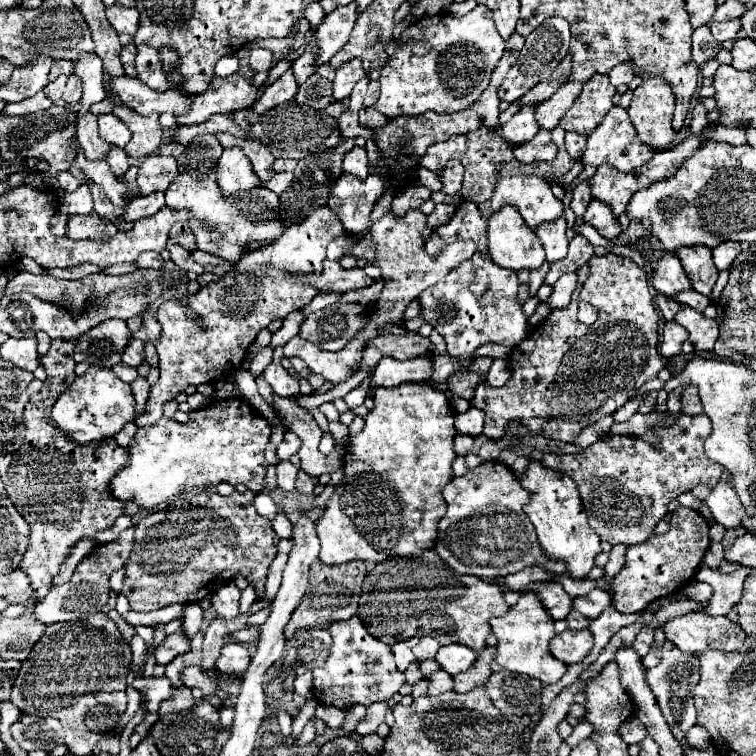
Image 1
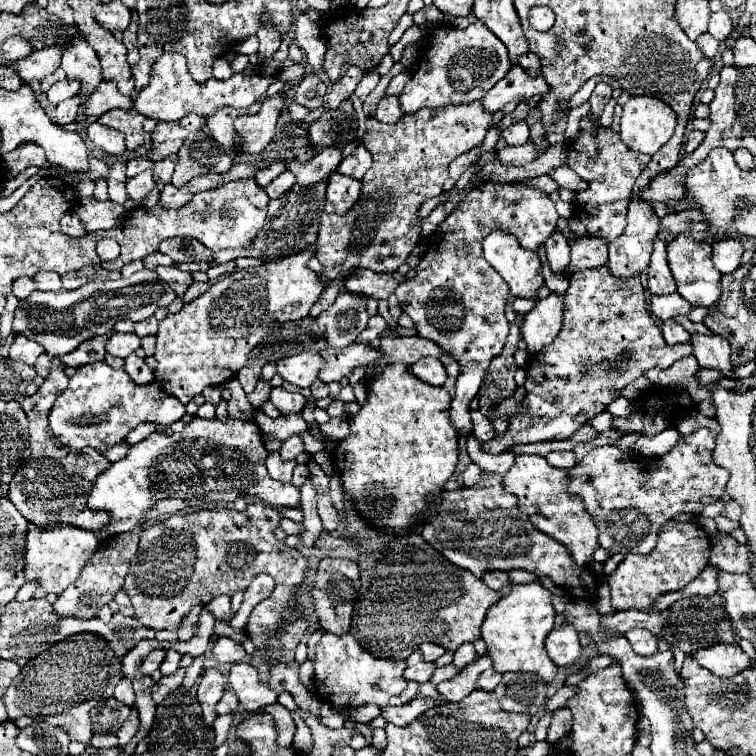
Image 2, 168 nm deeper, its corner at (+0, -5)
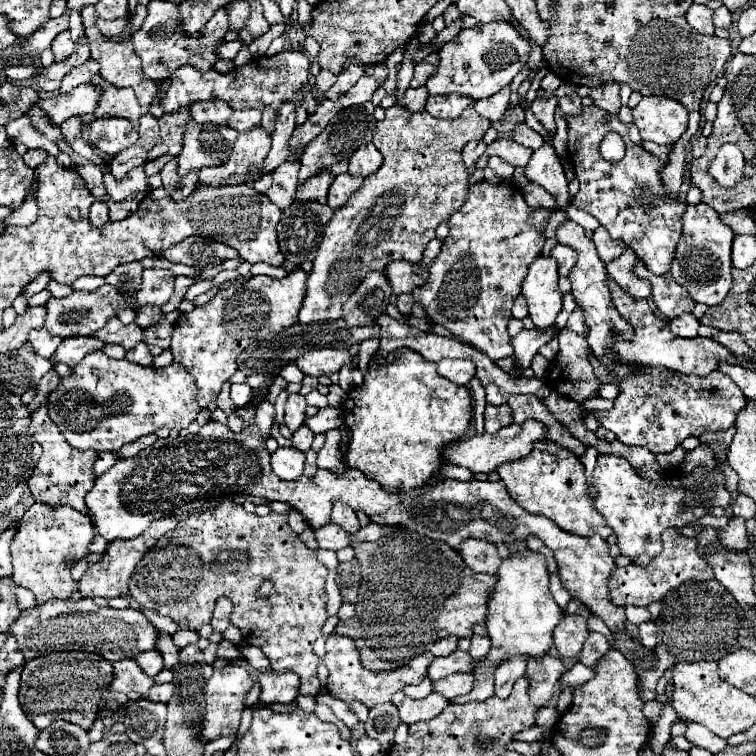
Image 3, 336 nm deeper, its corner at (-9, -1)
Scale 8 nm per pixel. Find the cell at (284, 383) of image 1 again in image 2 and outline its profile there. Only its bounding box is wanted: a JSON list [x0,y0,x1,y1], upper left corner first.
[270,387,306,415]

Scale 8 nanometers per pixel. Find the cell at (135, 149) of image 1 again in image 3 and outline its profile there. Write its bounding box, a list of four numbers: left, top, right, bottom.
[93,75,147,129]

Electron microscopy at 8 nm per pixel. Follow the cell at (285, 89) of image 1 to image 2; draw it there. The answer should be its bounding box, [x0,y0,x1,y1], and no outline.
[234,95,284,153]

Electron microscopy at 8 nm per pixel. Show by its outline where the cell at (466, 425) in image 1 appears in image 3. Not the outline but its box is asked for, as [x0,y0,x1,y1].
[485,405,513,433]

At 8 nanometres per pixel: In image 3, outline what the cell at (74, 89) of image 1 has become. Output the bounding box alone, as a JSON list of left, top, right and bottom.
[61,117,81,145]

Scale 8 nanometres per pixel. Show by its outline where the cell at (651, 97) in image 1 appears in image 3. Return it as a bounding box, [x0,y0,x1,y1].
[633,97,687,145]

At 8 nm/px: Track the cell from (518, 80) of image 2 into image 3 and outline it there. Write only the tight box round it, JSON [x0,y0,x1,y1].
[475,87,511,121]

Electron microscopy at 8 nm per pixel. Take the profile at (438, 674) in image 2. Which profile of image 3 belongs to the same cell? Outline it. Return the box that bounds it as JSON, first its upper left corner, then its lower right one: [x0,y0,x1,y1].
[471,551,563,669]

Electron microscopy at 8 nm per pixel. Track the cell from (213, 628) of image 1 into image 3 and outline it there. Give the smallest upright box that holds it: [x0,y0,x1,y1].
[203,663,253,741]

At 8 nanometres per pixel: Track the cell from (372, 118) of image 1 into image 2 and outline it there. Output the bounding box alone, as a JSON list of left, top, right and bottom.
[374,95,402,123]

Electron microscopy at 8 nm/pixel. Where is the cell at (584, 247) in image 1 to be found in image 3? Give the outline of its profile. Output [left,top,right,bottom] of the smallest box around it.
[593,227,627,263]

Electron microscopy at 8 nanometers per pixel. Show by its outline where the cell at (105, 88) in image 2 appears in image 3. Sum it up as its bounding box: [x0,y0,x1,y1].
[39,83,103,125]

